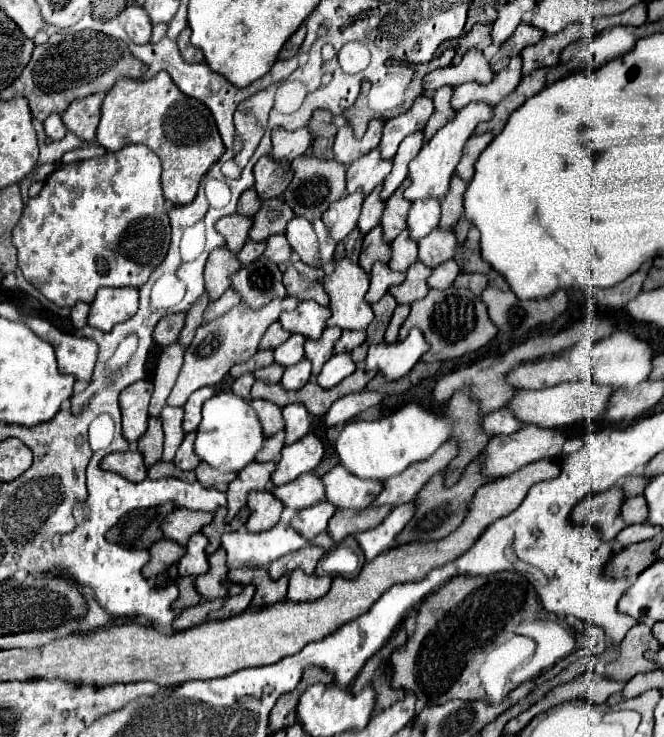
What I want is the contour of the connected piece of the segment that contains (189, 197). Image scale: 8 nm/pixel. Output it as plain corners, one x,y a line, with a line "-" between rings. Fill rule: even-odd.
159,72
151,80
117,80
101,106
97,142
107,150
133,142
149,146
161,158
163,196
173,204
191,204
201,178
225,152
209,108
185,96
167,72

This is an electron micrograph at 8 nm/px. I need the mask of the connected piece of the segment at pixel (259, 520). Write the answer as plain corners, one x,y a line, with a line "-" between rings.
269,490
263,492
251,492
247,506
251,510
249,520
247,520
247,530
249,532
265,532
267,528
273,528
279,522
283,504
273,498

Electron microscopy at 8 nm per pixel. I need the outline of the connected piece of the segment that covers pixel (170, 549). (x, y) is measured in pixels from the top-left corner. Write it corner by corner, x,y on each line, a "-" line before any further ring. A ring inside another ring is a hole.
159,540
155,544
149,546
149,564
143,568
143,576
151,578
157,576
161,572
165,572
171,564
175,564
181,556
185,554
185,548
181,548
179,544
173,544
171,540

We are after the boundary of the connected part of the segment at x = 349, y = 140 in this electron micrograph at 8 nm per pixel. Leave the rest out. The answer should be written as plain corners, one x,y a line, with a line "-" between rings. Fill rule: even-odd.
371,120
365,136
357,140
357,138
353,138
351,128
345,124
337,132
337,136
335,136
333,160
341,162
343,166
353,164
355,160
365,156
367,152
371,152
379,144
379,140
381,140
381,128
383,128
383,120

